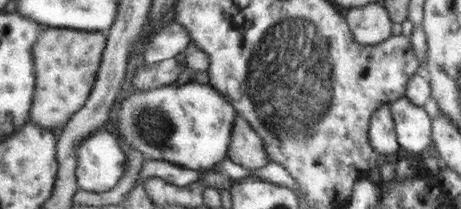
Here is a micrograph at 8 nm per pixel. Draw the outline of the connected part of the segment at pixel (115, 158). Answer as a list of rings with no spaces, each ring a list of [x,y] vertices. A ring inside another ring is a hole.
[[[100,128],[84,136],[76,146],[74,177],[77,188],[104,192],[112,189],[122,175],[126,157],[122,155],[114,135]]]

